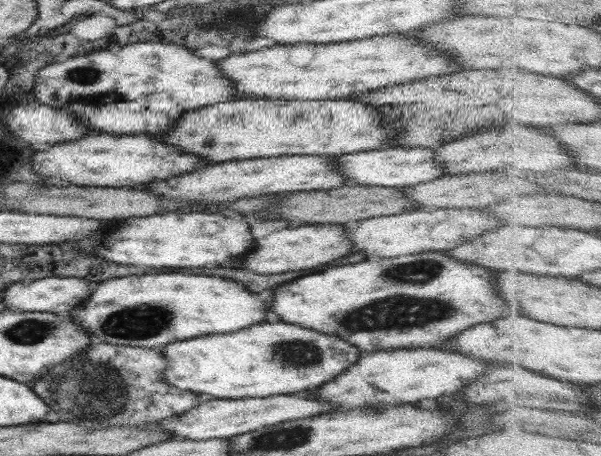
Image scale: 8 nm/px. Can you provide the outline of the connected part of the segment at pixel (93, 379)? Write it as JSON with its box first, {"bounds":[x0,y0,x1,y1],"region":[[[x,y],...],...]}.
{"bounds":[28,343,207,429],"region":[[[92,343],[79,351],[79,355],[73,355],[66,362],[59,363],[57,367],[51,367],[41,379],[35,379],[28,385],[39,398],[51,408],[47,417],[43,419],[47,423],[75,423],[85,428],[103,429],[111,425],[135,425],[144,427],[161,422],[161,419],[179,415],[189,411],[207,397],[203,394],[195,394],[189,390],[179,390],[163,380],[161,375],[167,367],[167,360],[163,358],[160,349],[120,346],[111,343]]]}

